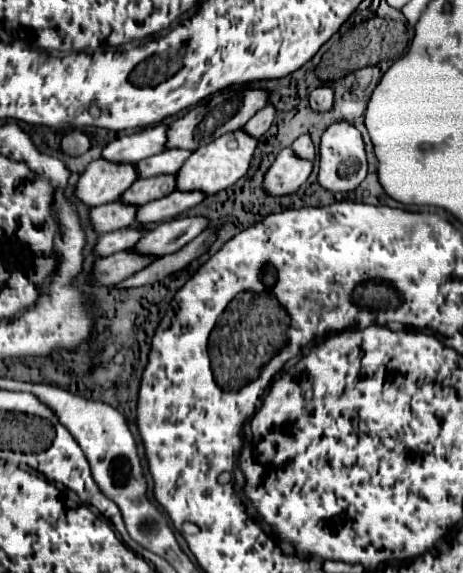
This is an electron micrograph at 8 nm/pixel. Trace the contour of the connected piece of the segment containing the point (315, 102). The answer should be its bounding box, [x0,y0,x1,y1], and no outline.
[309,85,333,111]

